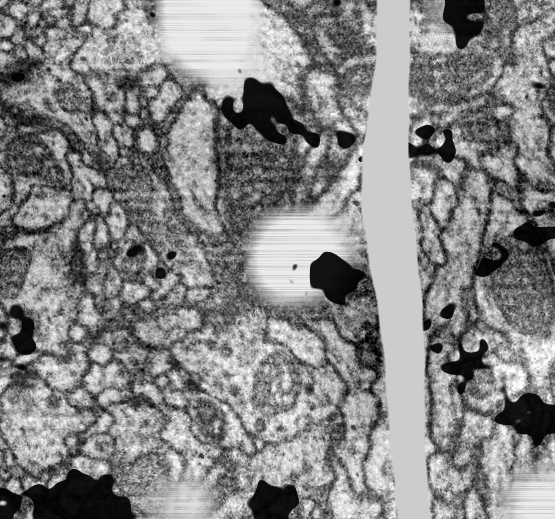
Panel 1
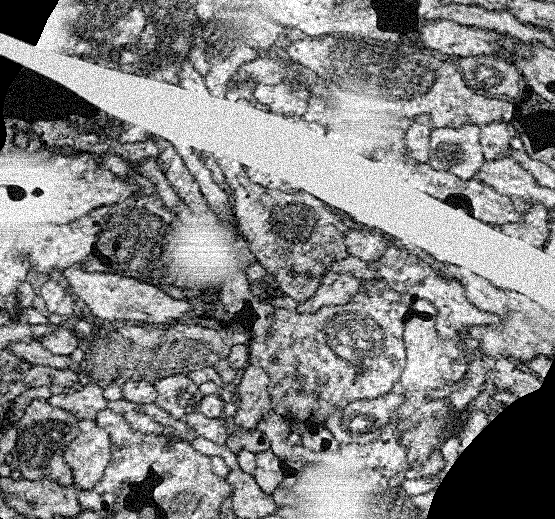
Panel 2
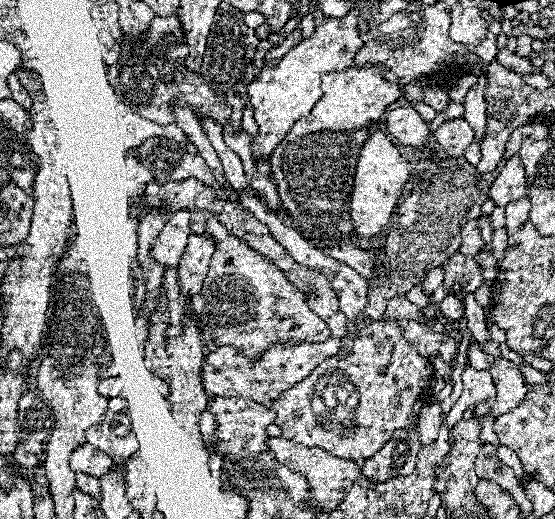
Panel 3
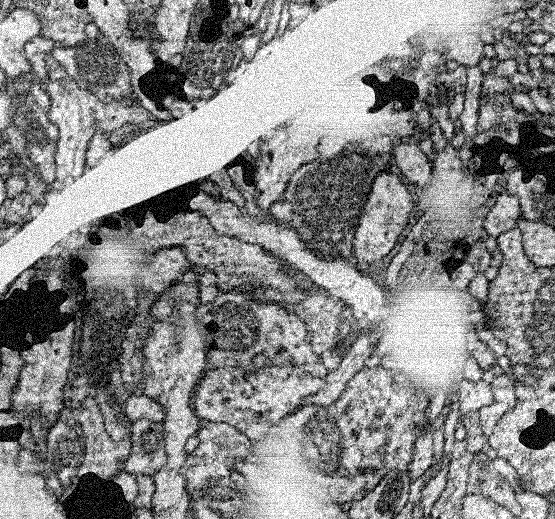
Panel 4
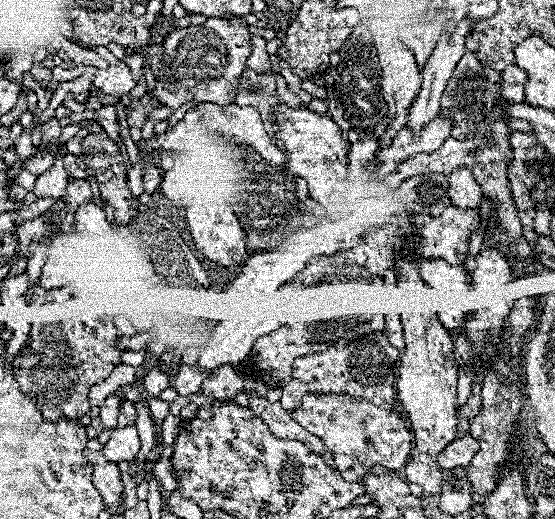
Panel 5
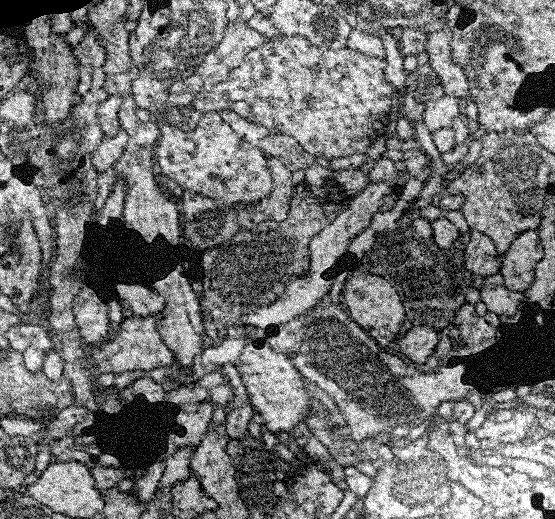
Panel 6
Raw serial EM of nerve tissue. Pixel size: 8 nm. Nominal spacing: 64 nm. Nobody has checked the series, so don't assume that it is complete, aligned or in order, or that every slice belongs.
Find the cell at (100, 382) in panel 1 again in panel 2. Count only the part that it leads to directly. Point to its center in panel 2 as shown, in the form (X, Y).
(271, 469)

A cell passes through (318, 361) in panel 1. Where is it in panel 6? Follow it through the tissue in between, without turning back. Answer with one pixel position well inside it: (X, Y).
(210, 159)

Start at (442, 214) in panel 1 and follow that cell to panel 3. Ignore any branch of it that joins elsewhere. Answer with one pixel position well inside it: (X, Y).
(171, 240)

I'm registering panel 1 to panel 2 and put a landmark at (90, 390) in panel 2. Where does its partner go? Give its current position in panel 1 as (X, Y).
(99, 179)

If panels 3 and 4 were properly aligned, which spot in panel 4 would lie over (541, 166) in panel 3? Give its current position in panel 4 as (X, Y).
(533, 202)

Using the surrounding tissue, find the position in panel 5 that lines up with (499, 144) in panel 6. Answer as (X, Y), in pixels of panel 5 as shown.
(72, 398)

